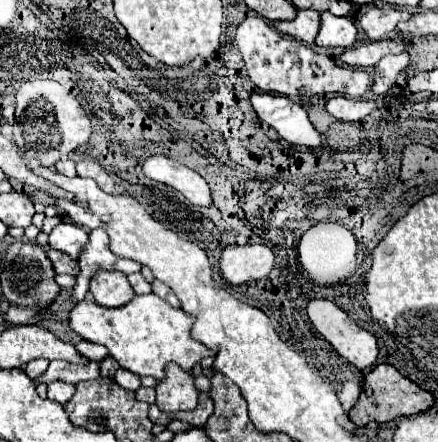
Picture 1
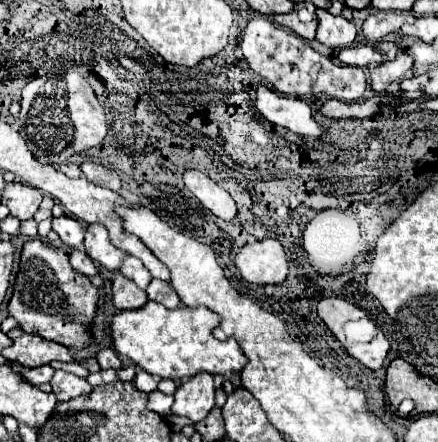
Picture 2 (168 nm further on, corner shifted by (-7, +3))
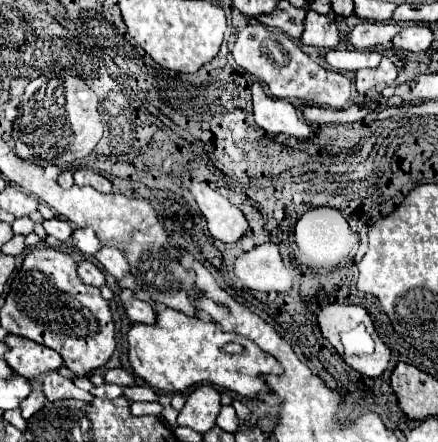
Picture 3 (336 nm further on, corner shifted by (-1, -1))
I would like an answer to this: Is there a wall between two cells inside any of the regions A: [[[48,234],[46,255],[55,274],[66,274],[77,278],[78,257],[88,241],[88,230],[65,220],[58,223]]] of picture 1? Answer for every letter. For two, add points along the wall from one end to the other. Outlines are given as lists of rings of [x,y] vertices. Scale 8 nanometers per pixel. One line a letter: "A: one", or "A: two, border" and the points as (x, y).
A: two, border (47, 248), (52, 247), (61, 250), (77, 261)

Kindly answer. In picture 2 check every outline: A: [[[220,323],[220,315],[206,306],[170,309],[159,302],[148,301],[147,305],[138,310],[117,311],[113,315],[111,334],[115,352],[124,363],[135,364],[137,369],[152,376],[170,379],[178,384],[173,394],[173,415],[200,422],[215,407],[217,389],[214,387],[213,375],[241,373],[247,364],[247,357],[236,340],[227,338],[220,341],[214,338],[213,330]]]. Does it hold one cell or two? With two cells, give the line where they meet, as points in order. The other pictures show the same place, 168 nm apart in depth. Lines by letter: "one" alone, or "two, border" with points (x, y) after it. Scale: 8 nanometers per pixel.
A: two, border (212, 375), (201, 371), (178, 384)

